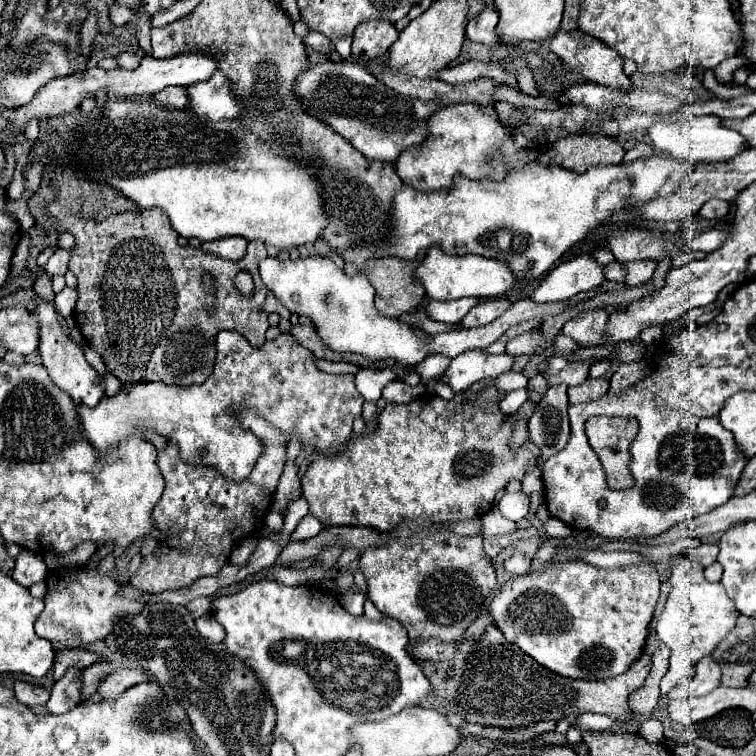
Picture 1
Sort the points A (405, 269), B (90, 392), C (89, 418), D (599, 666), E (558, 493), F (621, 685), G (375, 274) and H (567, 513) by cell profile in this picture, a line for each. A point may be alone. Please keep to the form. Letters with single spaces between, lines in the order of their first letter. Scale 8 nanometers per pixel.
A G
B
C
D
E H
F

